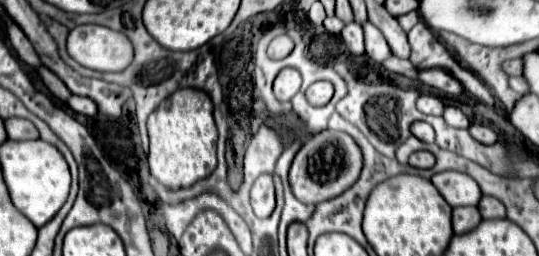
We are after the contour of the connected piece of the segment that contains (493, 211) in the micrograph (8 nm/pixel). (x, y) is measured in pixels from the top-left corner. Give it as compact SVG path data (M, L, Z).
M484 195L478 203L478 209L480 209L482 219L502 219L502 217L506 217L506 207L496 197Z

